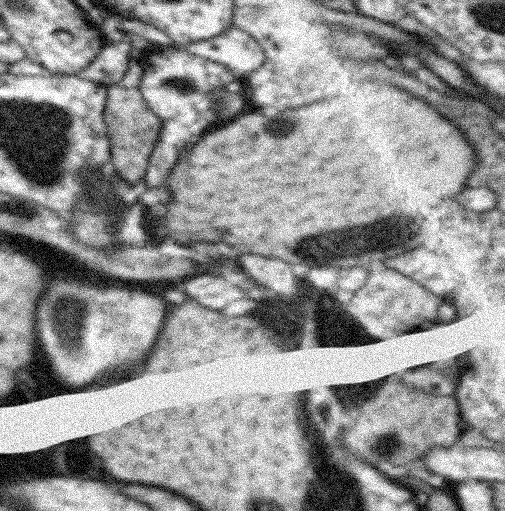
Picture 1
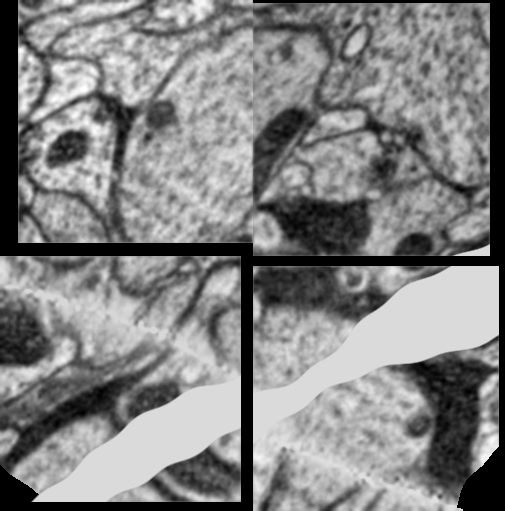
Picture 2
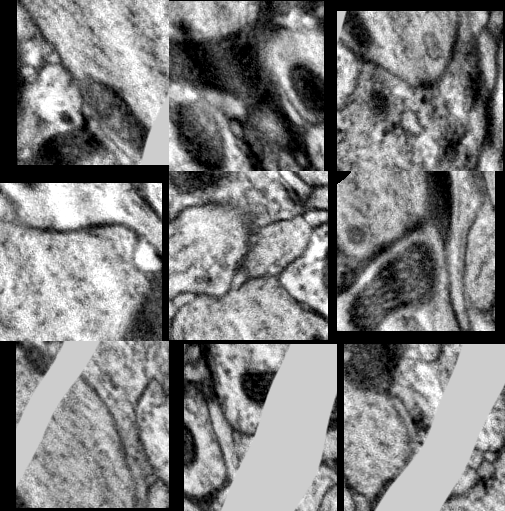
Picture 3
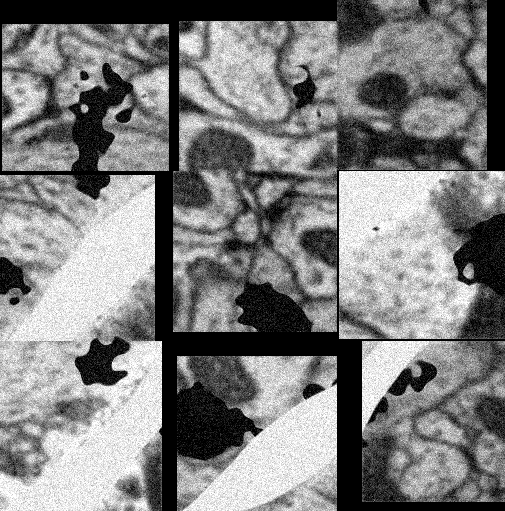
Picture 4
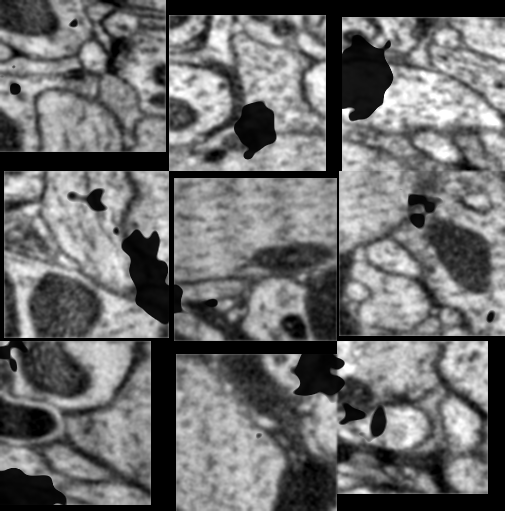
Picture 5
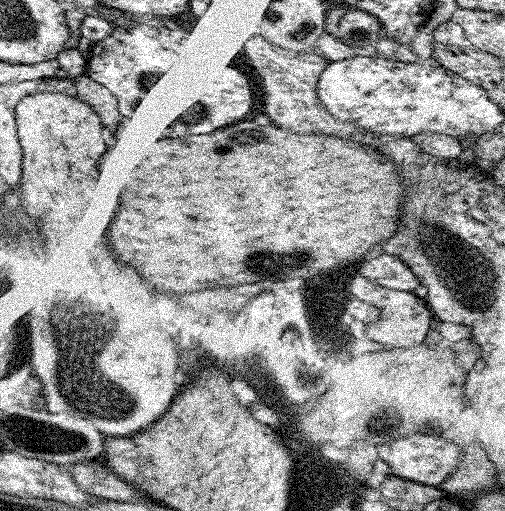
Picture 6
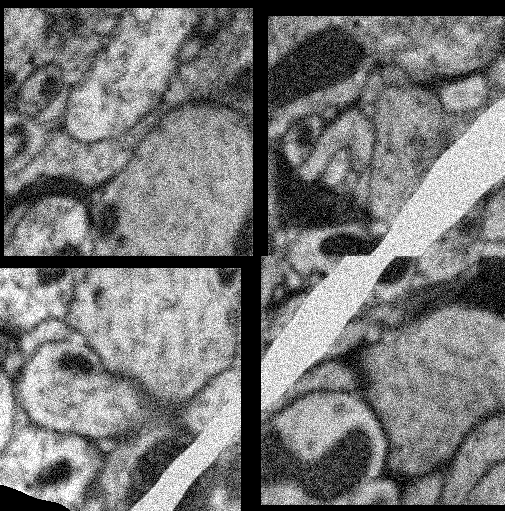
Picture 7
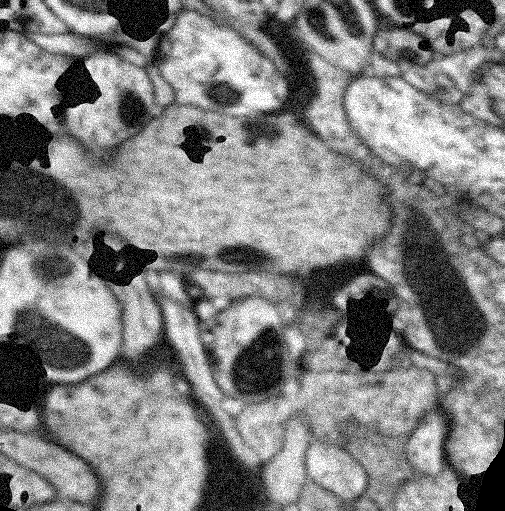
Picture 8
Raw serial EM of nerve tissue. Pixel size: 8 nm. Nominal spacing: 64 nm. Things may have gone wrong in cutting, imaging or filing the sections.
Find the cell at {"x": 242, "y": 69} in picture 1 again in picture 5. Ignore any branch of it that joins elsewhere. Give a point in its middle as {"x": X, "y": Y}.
{"x": 216, "y": 51}

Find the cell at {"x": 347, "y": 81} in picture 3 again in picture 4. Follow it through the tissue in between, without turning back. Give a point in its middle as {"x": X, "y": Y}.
{"x": 433, "y": 424}

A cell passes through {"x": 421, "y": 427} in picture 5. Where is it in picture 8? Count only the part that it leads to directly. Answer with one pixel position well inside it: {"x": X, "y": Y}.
{"x": 330, "y": 466}

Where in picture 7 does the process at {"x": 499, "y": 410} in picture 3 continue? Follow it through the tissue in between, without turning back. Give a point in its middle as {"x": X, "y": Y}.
{"x": 343, "y": 131}

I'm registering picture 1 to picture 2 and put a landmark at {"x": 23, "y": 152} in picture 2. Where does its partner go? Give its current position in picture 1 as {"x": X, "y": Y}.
{"x": 147, "y": 56}

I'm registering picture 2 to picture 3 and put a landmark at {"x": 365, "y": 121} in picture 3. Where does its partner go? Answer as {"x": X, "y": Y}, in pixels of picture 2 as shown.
{"x": 366, "y": 82}

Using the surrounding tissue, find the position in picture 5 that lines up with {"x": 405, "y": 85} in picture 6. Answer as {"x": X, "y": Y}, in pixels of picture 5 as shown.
{"x": 405, "y": 91}

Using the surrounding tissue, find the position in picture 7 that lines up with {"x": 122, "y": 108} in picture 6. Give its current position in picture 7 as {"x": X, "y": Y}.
{"x": 59, "y": 314}

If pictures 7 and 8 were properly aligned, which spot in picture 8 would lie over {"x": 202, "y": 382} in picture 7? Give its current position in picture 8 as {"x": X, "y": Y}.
{"x": 129, "y": 232}

